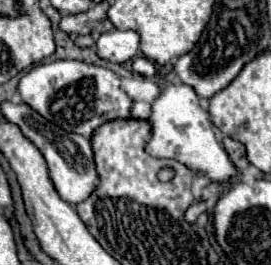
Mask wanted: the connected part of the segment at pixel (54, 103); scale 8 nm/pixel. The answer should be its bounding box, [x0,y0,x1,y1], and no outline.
[19,61,133,139]

